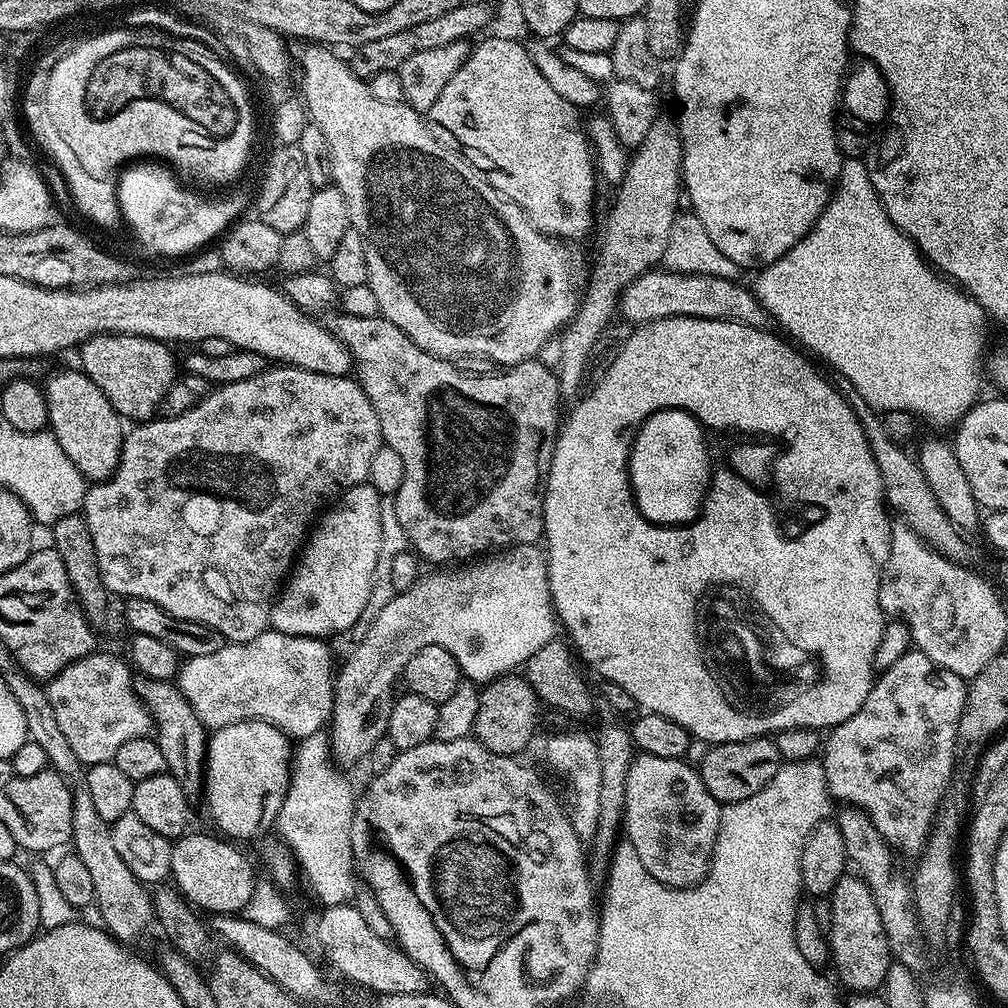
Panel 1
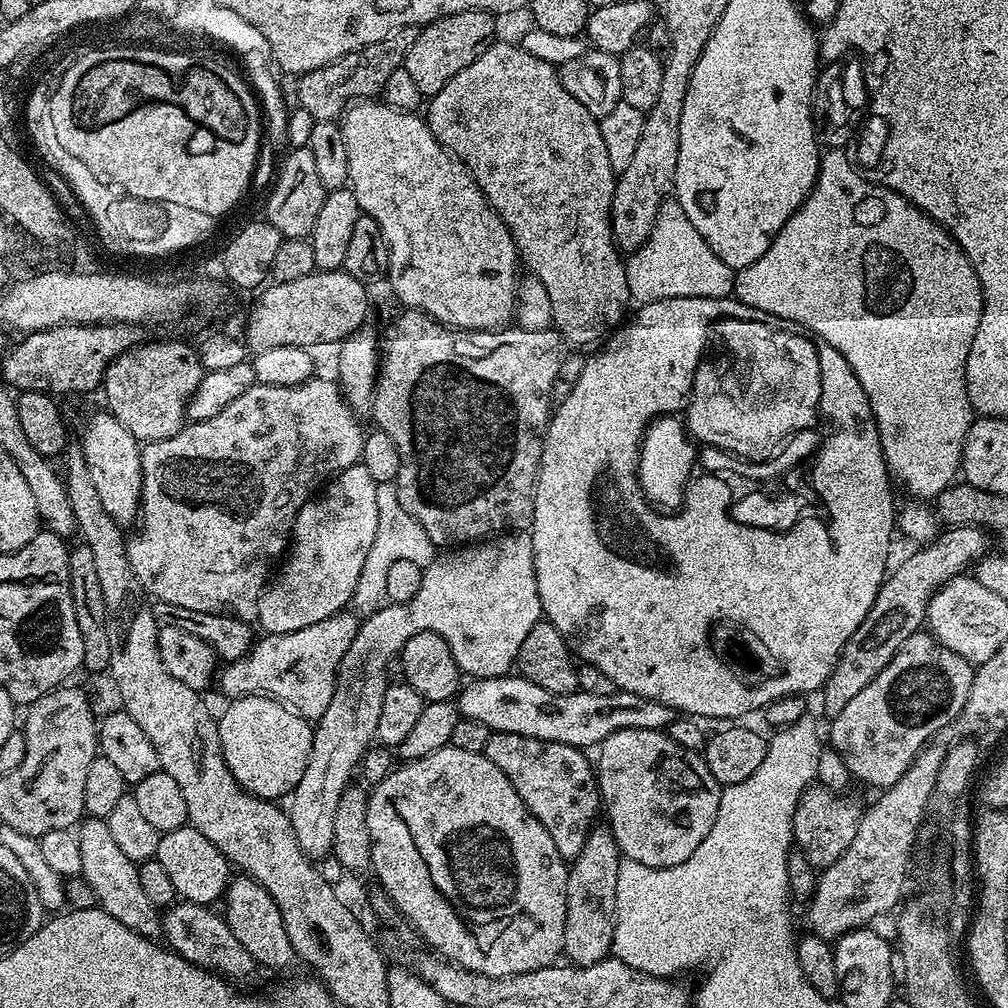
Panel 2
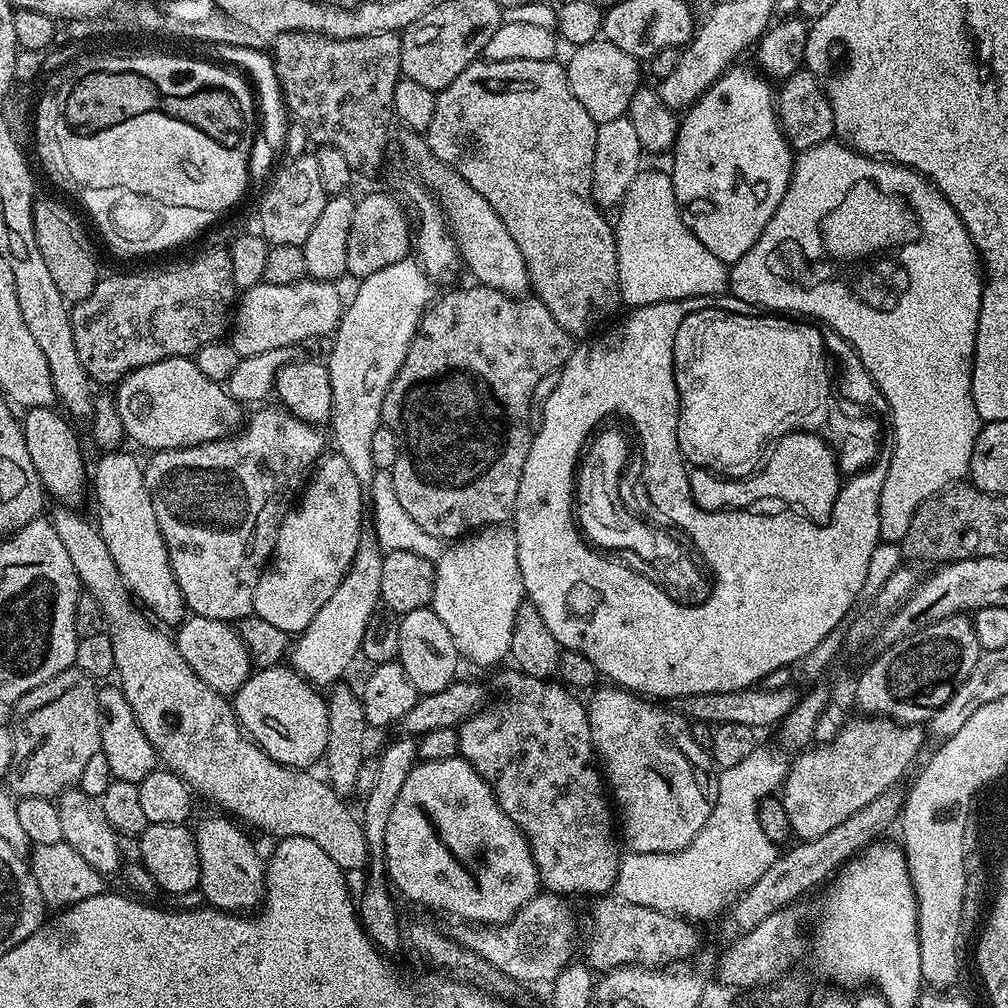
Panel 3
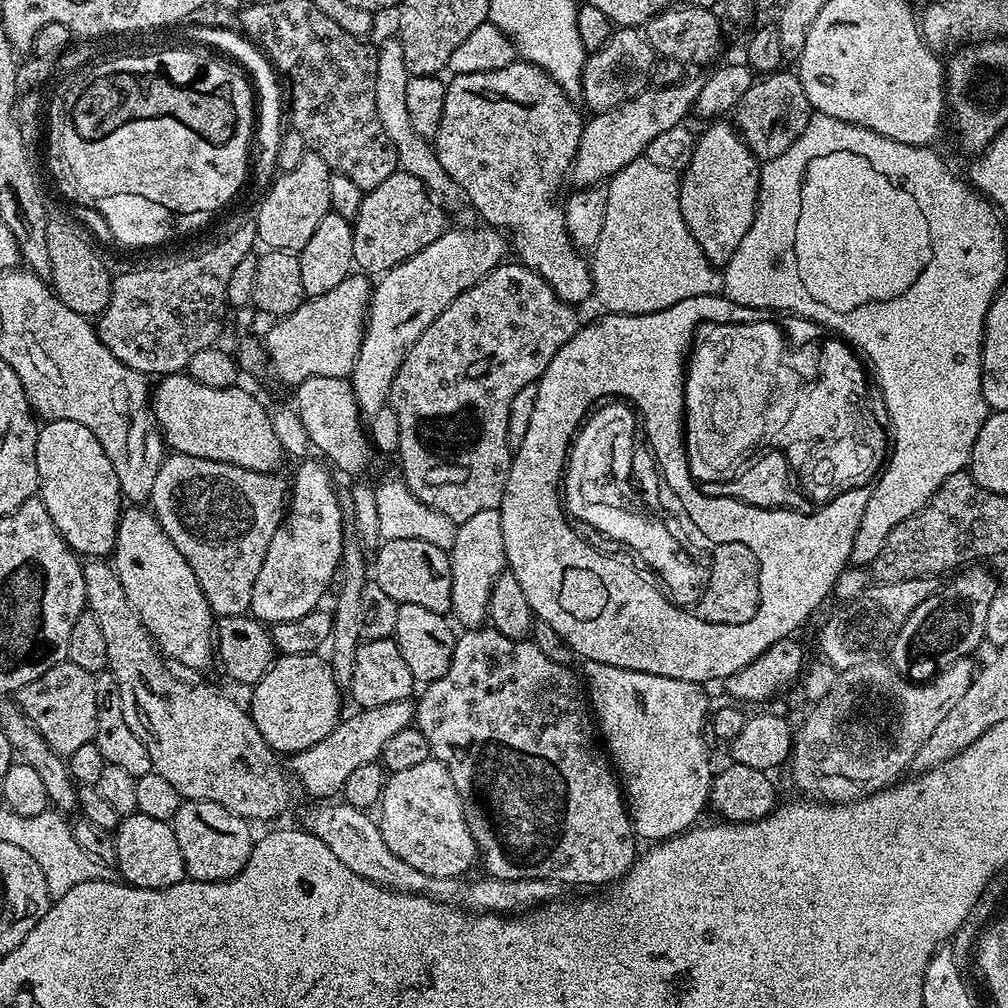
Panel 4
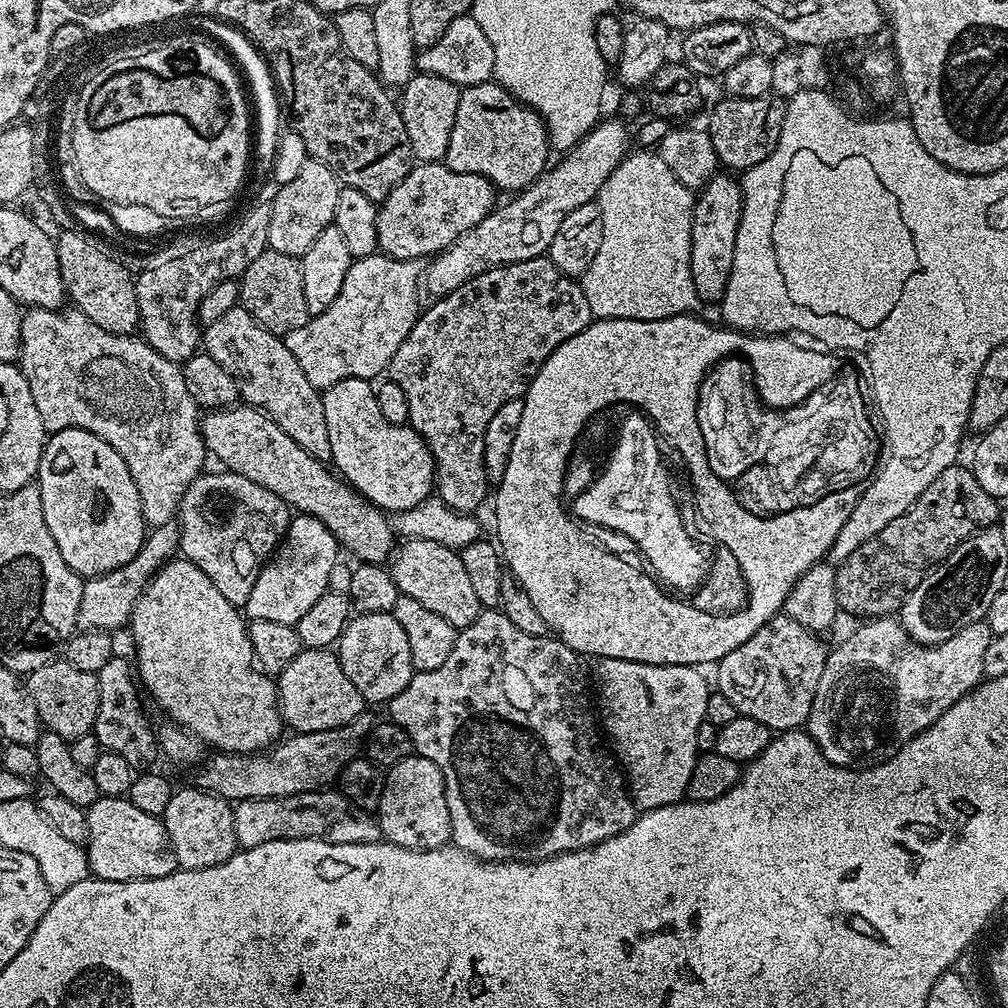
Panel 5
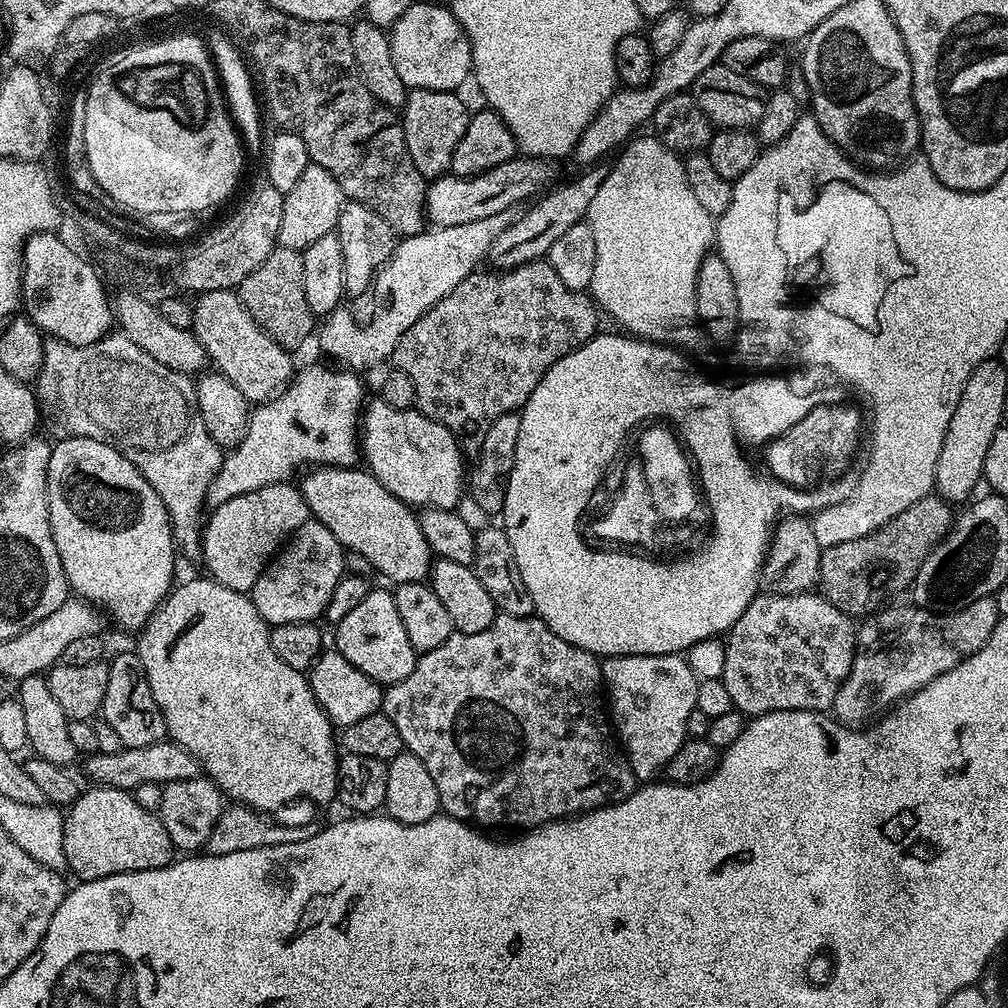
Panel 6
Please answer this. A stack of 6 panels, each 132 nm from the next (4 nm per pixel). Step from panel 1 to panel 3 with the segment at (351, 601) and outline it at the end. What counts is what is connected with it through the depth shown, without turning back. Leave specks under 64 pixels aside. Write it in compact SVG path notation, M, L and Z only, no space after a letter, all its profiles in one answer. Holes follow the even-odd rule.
M325 451L324 455L316 461L312 474L295 505L284 515L272 558L260 575L260 581L254 590L252 607L254 615L258 618L266 618L266 622L278 626L278 630L286 630L290 634L303 632L304 627L314 618L314 614L318 614L318 610L326 606L330 594L338 590L342 578L348 572L348 567L354 562L360 533L366 524L365 517L364 520L360 517L363 512L365 515L366 492L358 482L358 478L354 478L354 470L350 470L350 462L346 462L346 458L342 458L340 452Z

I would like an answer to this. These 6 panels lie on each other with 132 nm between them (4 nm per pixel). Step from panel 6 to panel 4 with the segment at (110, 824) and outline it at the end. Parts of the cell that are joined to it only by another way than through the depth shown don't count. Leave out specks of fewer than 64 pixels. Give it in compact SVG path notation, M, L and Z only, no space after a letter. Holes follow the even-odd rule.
M133 812L123 817L115 828L116 863L119 879L136 888L169 888L185 879L182 850L178 850L178 838L174 838L171 823L158 818L146 818L146 814Z

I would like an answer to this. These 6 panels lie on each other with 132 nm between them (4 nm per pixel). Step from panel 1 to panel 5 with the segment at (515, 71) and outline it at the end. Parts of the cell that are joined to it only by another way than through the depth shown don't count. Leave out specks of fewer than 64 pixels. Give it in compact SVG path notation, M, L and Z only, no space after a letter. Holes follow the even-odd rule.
M495 82L470 84L461 91L454 130L450 130L450 146L443 159L450 170L462 174L482 174L482 178L496 185L497 189L504 191L505 188L508 194L515 194L527 188L546 171L550 164L548 152L548 134L540 117L513 98L502 85Z

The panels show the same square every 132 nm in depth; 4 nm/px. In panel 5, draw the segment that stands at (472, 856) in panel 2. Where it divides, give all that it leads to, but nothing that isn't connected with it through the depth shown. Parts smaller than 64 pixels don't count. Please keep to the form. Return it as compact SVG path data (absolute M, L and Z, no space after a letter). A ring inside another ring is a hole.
M413 754L387 769L378 809L378 823L381 837L387 843L403 848L430 850L449 843L452 827L450 810L446 806L446 786L442 770L438 770L430 758Z

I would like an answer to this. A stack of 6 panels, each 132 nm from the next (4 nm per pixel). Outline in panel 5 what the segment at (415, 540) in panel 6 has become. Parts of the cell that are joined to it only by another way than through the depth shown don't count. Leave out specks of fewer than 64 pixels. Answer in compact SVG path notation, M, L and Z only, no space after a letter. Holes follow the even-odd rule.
M229 406L212 410L200 420L200 432L204 436L204 447L221 460L223 467L229 472L242 474L242 478L250 478L250 482L258 482L258 486L266 486L270 494L278 494L289 509L297 513L313 516L322 522L334 534L337 545L357 556L356 560L365 564L383 565L393 555L394 524L391 519L376 505L360 495L343 476L337 474L325 461L314 458L282 426L278 426L264 412L251 406Z

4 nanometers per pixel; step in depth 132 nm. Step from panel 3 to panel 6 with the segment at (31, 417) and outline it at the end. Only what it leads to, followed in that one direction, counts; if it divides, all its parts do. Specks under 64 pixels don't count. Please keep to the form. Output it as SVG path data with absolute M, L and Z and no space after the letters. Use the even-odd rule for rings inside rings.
M71 436L52 444L48 467L48 513L69 589L77 597L103 609L110 620L112 615L118 627L143 628L174 587L172 575L176 572L178 557L168 511L154 486L150 486L141 472L112 444L85 436Z

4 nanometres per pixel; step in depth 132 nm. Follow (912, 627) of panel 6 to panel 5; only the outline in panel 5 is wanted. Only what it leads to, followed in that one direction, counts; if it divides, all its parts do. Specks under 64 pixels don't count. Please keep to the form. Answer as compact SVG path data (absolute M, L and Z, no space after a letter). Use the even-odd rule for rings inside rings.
M872 618L861 624L864 625L857 632L850 633L836 649L832 648L827 653L825 670L818 681L817 693L814 694L813 705L810 706L809 716L806 721L806 731L813 742L820 747L821 754L832 764L838 764L843 768L860 768L861 766L878 764L881 760L888 760L896 753L897 748L902 747L907 740L912 740L922 730L926 730L954 702L968 695L973 688L977 687L985 679L984 659L986 658L986 650L990 650L990 642L993 638L987 622L966 626L962 630L958 630L950 638L946 638L946 642L941 644L920 644L919 641L909 636L904 625L896 618Z

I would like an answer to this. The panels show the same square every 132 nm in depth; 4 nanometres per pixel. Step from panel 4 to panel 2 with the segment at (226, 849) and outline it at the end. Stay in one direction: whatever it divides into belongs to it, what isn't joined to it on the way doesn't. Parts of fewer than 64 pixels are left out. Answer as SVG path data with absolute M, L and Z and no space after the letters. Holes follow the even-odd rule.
M243 874L229 879L228 890L222 897L222 904L228 909L223 909L224 920L234 930L234 938L246 946L257 965L268 968L284 968L287 964L297 963L298 957L292 944L288 941L286 926L282 922L282 914L278 914L278 902L265 888L253 880L251 876Z

